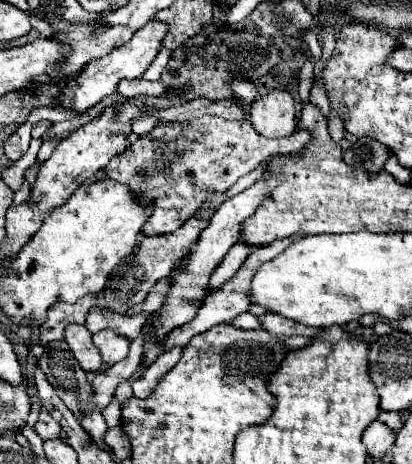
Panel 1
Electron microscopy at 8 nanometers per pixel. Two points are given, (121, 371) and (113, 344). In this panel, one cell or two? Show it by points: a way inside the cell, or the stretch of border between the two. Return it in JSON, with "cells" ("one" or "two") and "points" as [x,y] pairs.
{"cells":"two","points":[[106,367],[115,365],[116,363],[119,363],[120,361],[123,361],[124,359],[126,359],[126,357],[128,357],[131,340]]}

